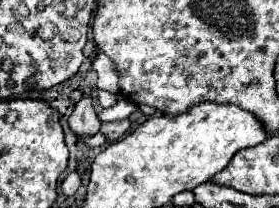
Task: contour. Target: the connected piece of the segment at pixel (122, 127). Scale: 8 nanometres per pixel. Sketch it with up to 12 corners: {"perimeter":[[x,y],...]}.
{"perimeter":[[129,119],[101,125],[107,141],[119,141],[129,131]]}

